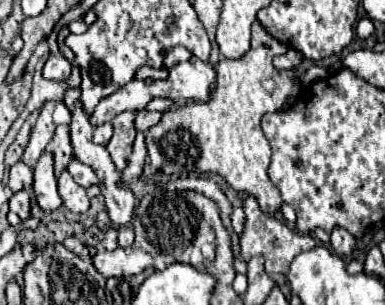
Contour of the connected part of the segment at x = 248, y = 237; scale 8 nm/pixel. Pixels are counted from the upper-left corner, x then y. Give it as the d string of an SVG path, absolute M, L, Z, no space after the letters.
M247 197L245 201L245 231L241 235L241 257L245 261L249 261L255 255L263 255L265 257L265 271L267 273L287 273L291 261L299 255L299 251L307 251L315 247L315 239L313 235L301 235L295 229L289 229L283 221L277 221L275 217L269 217L267 213L261 211L261 207L257 205L257 201L253 197Z

